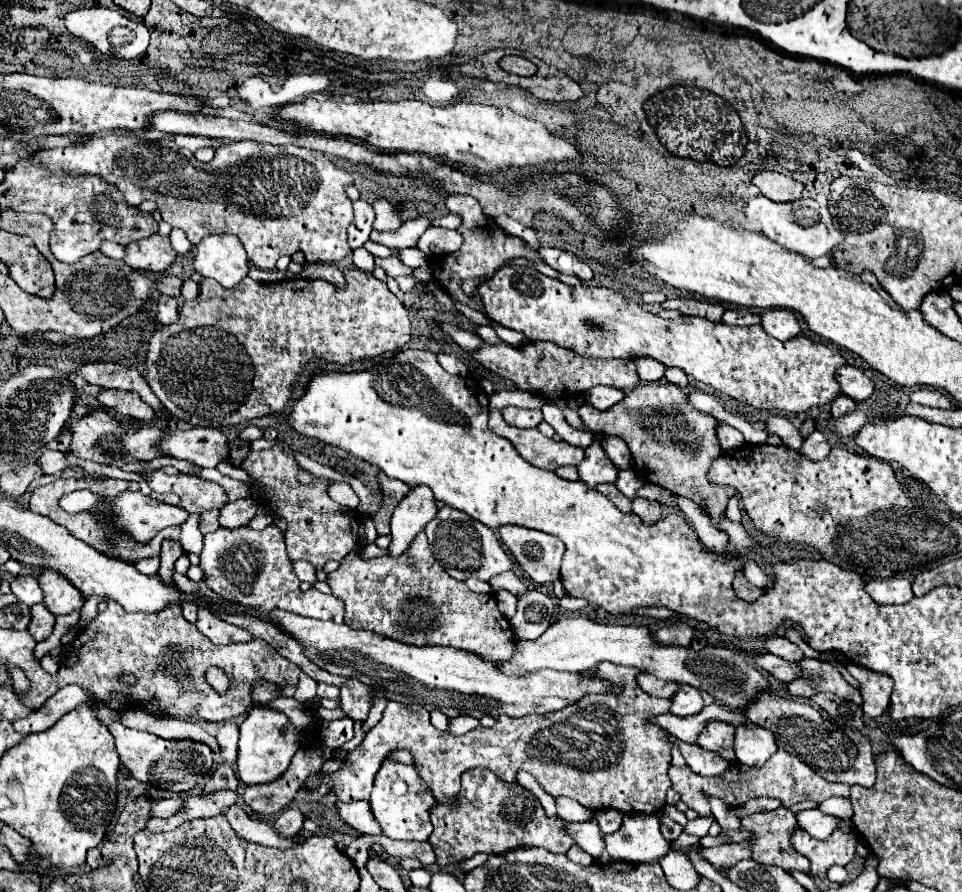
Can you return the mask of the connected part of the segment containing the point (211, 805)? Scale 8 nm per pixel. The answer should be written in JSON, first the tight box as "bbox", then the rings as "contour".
{"bbox":[162,790,238,832],"contour":[[[214,790],[210,794],[202,796],[190,796],[186,798],[186,808],[180,814],[174,814],[166,820],[162,820],[162,832],[170,832],[178,828],[182,822],[192,818],[210,818],[218,816],[230,806],[234,806],[238,800],[238,792],[234,790]]]}

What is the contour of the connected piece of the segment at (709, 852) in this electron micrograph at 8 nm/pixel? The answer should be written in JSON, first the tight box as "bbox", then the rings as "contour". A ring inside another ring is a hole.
{"bbox":[700,842,752,870],"contour":[[[734,842],[734,844],[724,844],[724,846],[714,846],[714,848],[702,848],[700,850],[702,856],[716,868],[716,870],[722,870],[722,868],[730,868],[734,866],[736,862],[740,860],[746,860],[750,858],[752,854],[752,848],[748,842]]]}

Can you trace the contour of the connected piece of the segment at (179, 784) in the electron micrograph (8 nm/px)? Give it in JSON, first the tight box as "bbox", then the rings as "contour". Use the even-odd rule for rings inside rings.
{"bbox":[108,722,212,792],"contour":[[[112,722],[108,726],[108,730],[116,740],[116,750],[118,750],[122,766],[126,766],[128,772],[140,782],[158,786],[162,790],[186,792],[186,790],[192,790],[194,786],[202,784],[202,780],[208,776],[208,772],[212,768],[212,750],[202,742],[164,740],[150,732],[124,728],[124,724],[120,724],[120,722]]]}

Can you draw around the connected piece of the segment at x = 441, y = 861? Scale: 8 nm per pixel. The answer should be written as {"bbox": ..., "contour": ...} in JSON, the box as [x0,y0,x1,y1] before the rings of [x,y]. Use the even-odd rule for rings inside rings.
{"bbox":[430,768,572,868],"contour":[[[472,768],[462,774],[462,790],[456,806],[436,804],[432,810],[434,832],[430,844],[436,852],[436,864],[444,868],[450,862],[472,858],[478,852],[504,854],[520,846],[542,846],[554,854],[566,854],[572,838],[564,832],[562,818],[548,818],[538,798],[520,784],[508,784],[486,768]]]}

